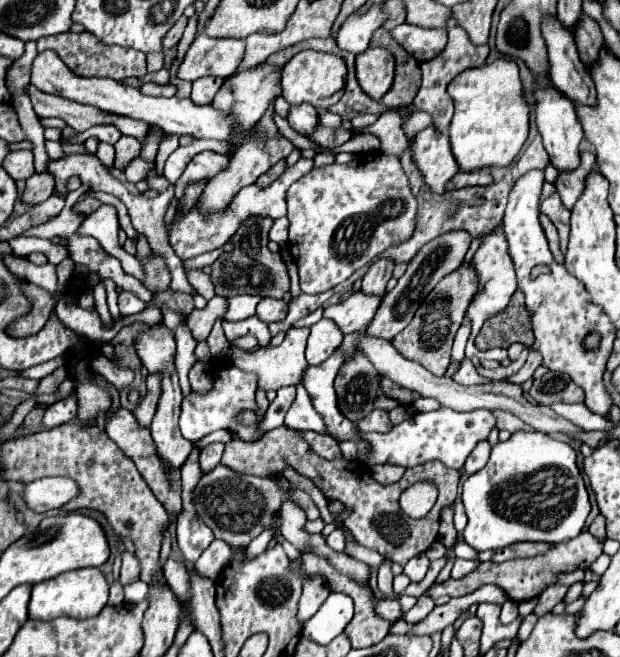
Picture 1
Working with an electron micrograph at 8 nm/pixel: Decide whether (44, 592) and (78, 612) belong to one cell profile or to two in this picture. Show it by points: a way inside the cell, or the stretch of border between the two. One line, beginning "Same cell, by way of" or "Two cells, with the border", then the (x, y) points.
Same cell, by way of (60, 602)

